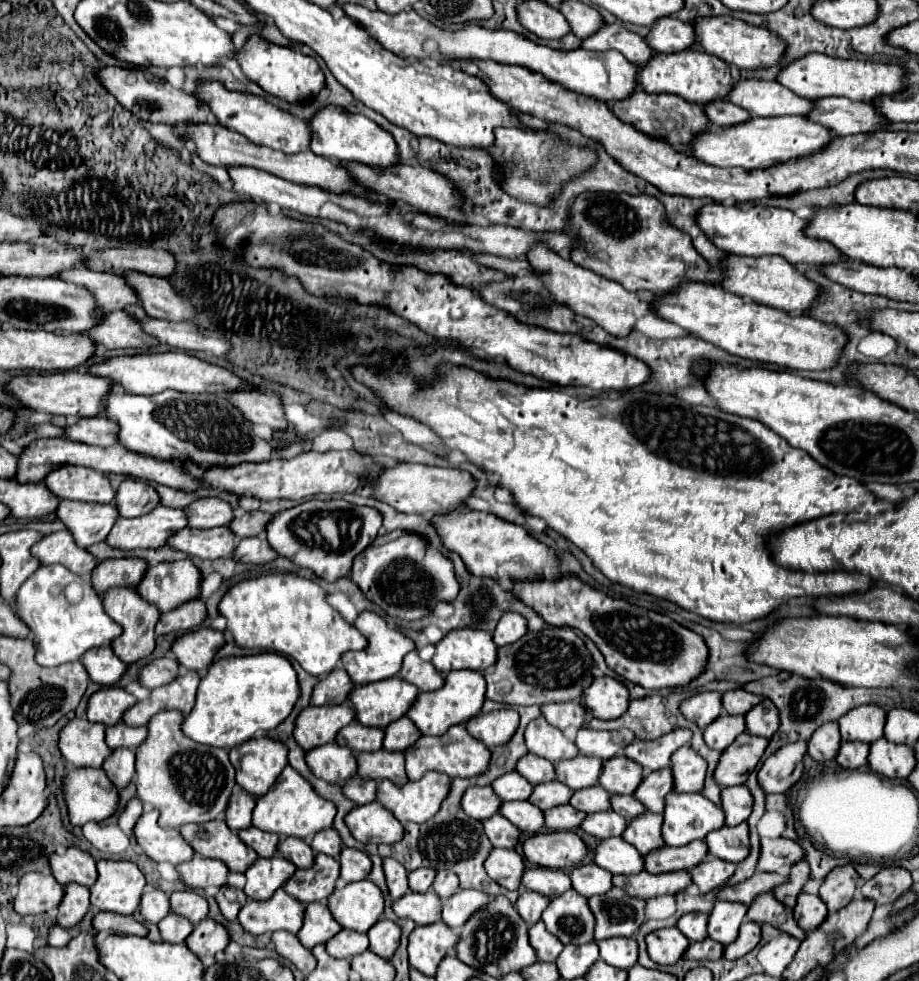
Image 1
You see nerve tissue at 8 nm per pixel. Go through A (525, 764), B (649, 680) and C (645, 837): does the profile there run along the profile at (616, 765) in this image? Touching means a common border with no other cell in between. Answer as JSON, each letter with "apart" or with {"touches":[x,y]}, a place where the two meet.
{"A":"apart","B":"apart","C":"apart"}

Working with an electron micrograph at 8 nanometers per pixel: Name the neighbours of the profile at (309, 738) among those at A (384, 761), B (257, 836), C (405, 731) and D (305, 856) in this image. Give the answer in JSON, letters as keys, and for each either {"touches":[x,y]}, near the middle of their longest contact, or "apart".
{"A":"apart","B":"apart","C":"apart","D":"apart"}

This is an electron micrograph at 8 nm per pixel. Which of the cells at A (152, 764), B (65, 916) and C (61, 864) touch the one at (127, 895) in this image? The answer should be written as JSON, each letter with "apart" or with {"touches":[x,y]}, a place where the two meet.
{"A":"apart","B":{"touches":[88,898]},"C":{"touches":[97,873]}}

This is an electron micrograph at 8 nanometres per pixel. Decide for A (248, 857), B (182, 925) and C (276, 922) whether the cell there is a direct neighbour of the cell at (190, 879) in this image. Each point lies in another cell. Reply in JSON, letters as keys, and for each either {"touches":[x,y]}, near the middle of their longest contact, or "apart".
{"A":{"touches":[218,859]},"B":"apart","C":"apart"}

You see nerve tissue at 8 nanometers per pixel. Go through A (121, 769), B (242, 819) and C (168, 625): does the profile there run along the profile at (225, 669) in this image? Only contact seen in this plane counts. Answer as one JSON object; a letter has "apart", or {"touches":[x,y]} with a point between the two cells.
{"A":"apart","B":"apart","C":"apart"}

